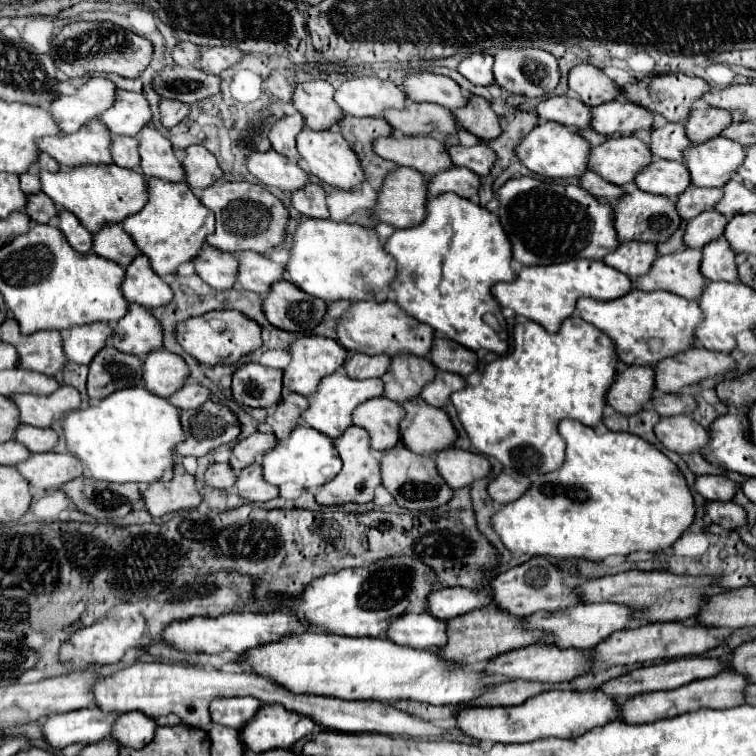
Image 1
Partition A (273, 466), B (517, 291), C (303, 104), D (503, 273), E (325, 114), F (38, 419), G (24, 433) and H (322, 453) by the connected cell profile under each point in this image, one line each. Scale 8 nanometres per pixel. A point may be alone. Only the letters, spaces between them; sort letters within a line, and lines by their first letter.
A H
B
C E
D
F
G

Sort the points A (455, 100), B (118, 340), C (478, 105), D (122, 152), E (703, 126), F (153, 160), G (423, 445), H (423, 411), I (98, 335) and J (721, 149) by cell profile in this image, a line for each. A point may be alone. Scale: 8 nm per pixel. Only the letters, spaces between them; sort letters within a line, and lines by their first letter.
A
B
C
D
E
F
G H
I
J

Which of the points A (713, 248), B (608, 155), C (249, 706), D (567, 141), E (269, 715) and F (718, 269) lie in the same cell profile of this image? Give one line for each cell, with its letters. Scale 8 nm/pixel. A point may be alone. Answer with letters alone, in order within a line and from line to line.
A F
B
C
D
E

